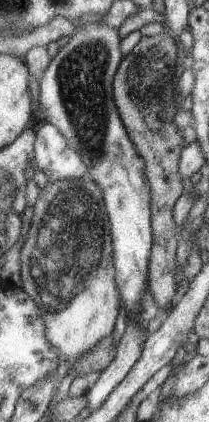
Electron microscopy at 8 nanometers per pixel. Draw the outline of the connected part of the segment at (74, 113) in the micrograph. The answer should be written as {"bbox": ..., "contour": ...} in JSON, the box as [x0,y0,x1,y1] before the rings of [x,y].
{"bbox":[36,18,152,320],"contour":[[[95,18],[81,22],[70,37],[69,42],[51,58],[37,81],[39,100],[36,109],[40,112],[39,122],[53,124],[61,132],[87,166],[92,182],[100,188],[109,224],[117,300],[127,320],[137,312],[141,296],[148,289],[152,232],[143,160],[129,140],[112,96],[112,79],[122,60],[119,52],[121,39],[117,36],[117,29],[99,24]]]}

